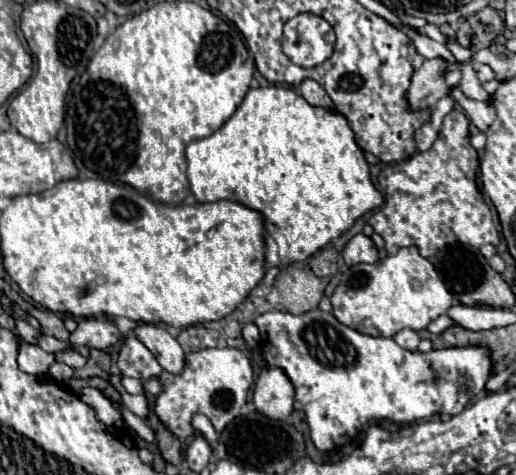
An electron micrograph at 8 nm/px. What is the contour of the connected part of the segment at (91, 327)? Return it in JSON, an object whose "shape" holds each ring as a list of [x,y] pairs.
{"shape":[[[80,320],[78,328],[70,334],[68,344],[70,346],[88,346],[96,350],[104,350],[106,346],[116,346],[122,342],[122,332],[116,328],[114,322],[108,320]]]}

